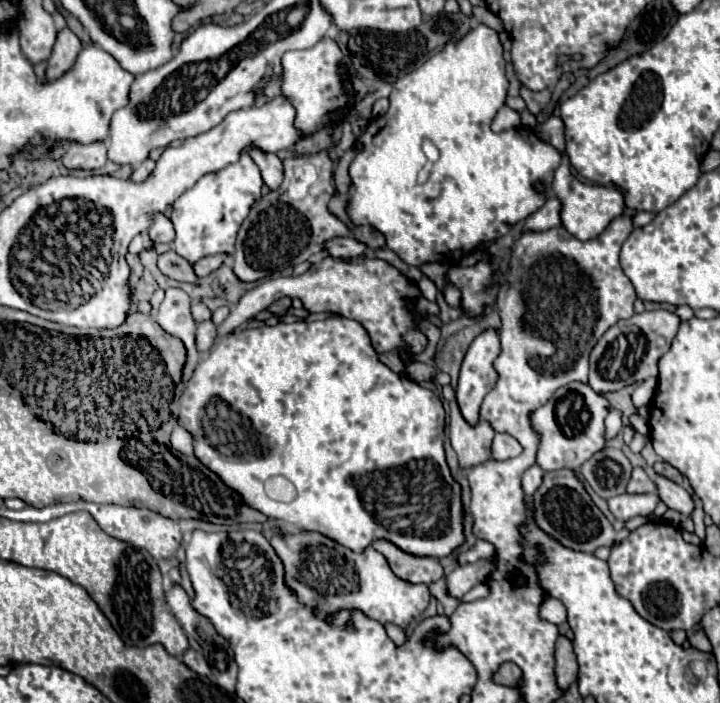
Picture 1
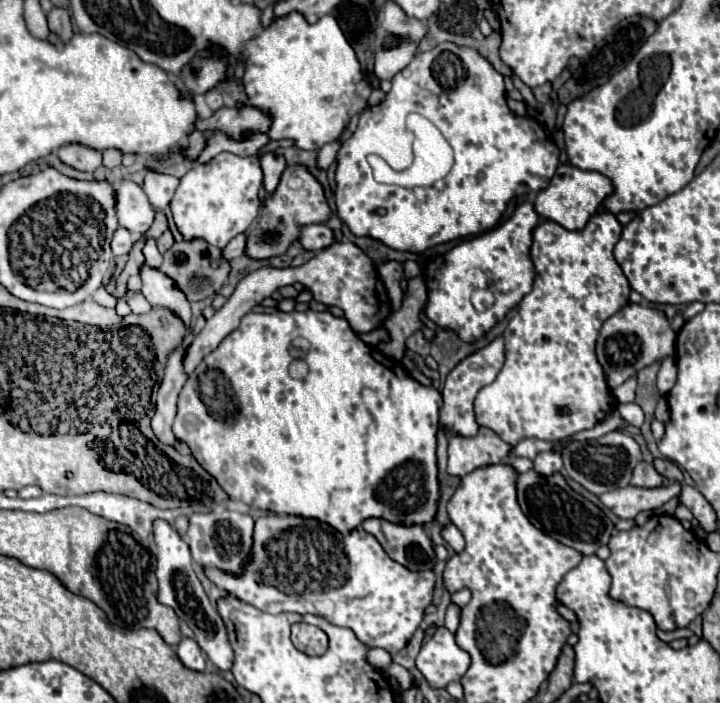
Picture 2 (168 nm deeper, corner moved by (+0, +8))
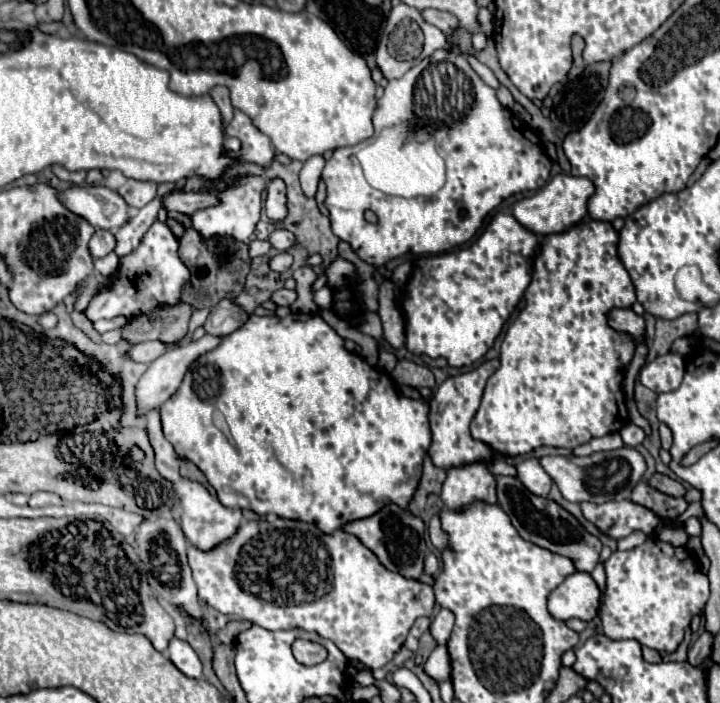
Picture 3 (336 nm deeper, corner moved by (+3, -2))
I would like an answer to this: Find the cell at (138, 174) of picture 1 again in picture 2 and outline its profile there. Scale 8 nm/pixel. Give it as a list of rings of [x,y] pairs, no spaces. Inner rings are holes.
[[[148,172],[144,180],[144,192],[156,210],[164,210],[170,204],[176,186],[178,186],[176,176],[158,174],[158,172]]]

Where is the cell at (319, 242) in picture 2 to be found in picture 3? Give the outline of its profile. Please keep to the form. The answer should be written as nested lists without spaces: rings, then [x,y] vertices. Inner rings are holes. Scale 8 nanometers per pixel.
[[[277,228],[277,230],[271,234],[271,240],[269,240],[269,242],[271,242],[273,248],[285,252],[285,250],[289,250],[289,248],[295,244],[295,234],[289,232],[289,230],[285,230],[285,228]]]

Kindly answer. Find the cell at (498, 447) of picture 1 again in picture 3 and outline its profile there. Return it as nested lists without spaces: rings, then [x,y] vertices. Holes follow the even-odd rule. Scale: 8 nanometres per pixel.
[[[629,446],[611,450],[611,452],[595,452],[591,456],[543,456],[539,458],[545,472],[555,480],[561,494],[569,502],[609,502],[609,500],[627,500],[635,484],[643,478],[645,460],[643,456]]]

